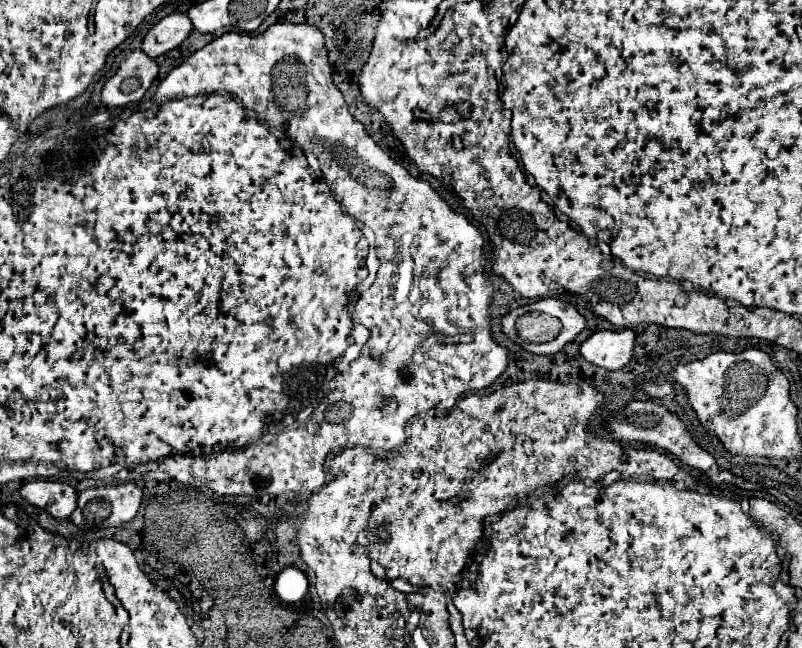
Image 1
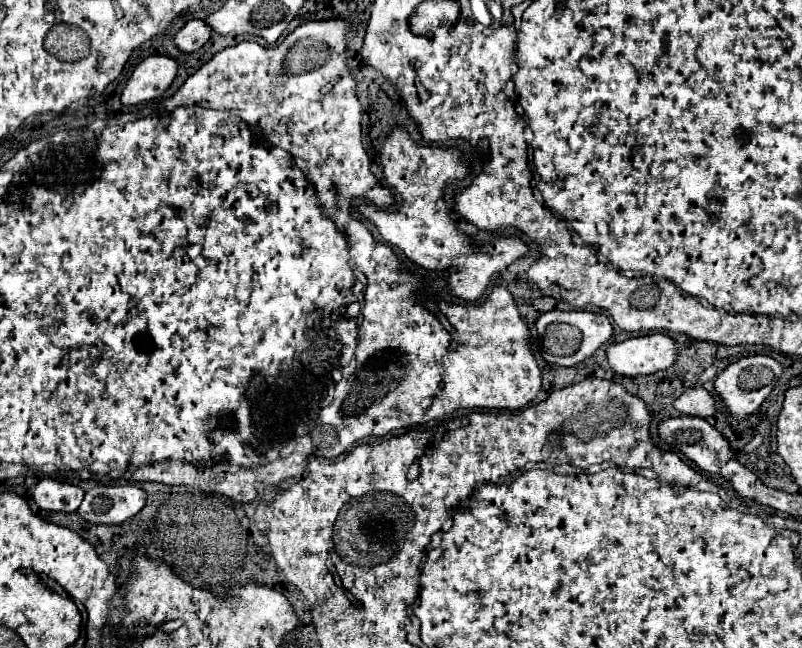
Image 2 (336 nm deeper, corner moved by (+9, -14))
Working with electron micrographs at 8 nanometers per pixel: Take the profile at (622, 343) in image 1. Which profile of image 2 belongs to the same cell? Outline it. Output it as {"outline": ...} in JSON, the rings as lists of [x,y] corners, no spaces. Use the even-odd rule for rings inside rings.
{"outline":[[[650,334],[612,342],[606,350],[610,370],[616,376],[644,376],[672,366],[676,344],[670,336]]]}

